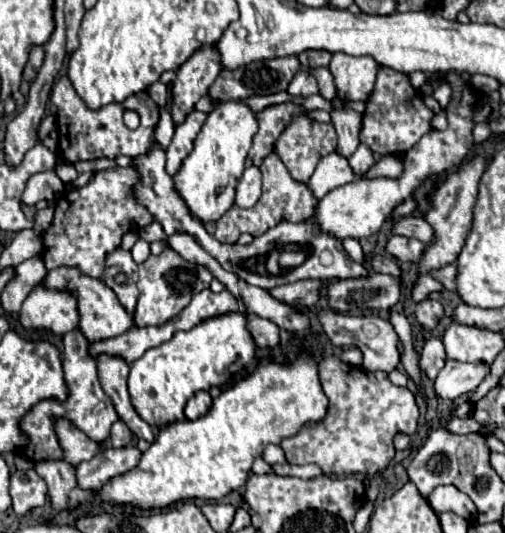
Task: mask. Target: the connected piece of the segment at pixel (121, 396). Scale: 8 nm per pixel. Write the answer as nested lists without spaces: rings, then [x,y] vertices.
[[[99,355],[97,357],[97,369],[99,369],[99,379],[105,395],[111,399],[119,419],[131,429],[135,437],[141,437],[145,441],[153,441],[153,431],[151,427],[137,415],[129,401],[129,391],[127,391],[127,375],[129,375],[129,365],[119,359],[119,357],[109,357],[109,355]]]

